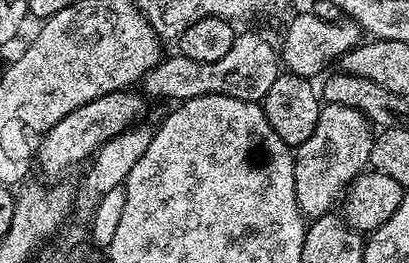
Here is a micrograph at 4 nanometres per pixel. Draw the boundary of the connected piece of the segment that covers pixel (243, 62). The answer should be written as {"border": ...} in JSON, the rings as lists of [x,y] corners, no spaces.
{"border":[[[237,33],[230,51],[214,63],[200,63],[183,54],[165,57],[149,70],[141,81],[141,87],[150,96],[170,98],[172,102],[186,101],[202,95],[232,96],[233,99],[259,103],[268,89],[278,79],[280,58],[277,51],[256,35]]]}

